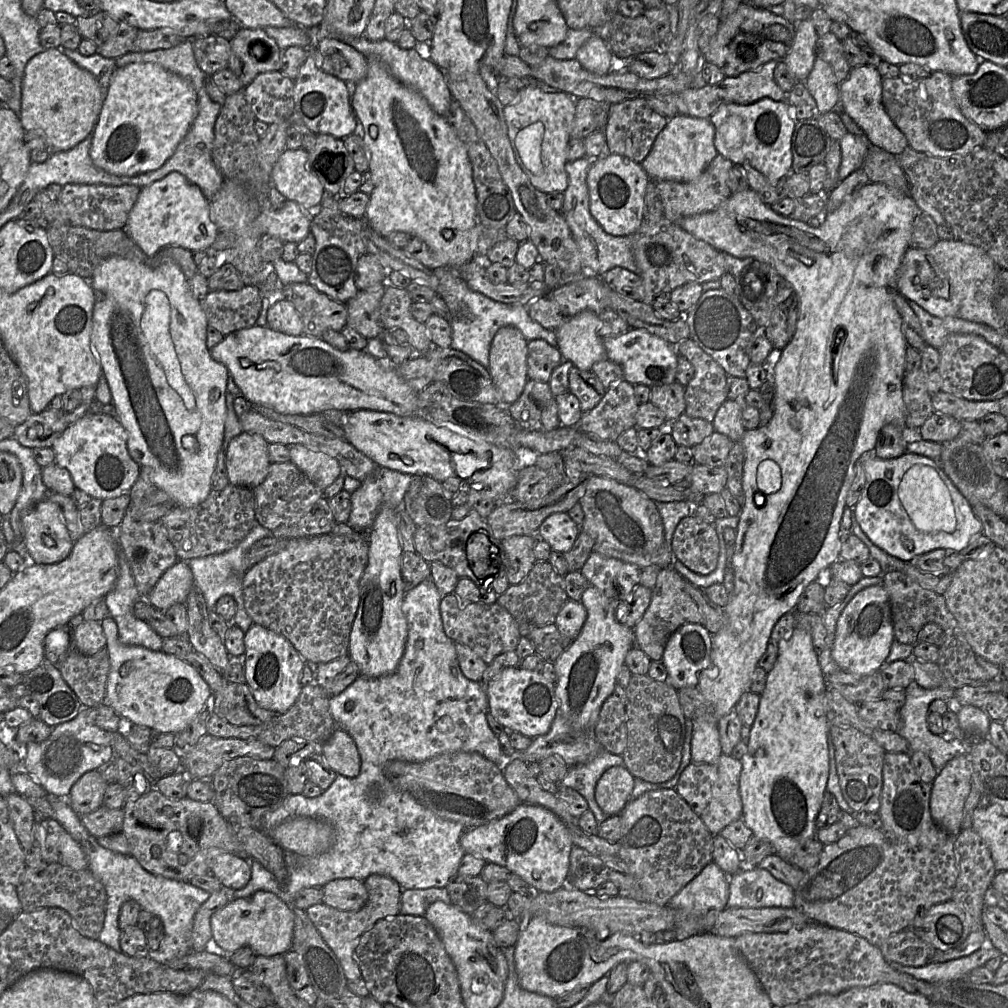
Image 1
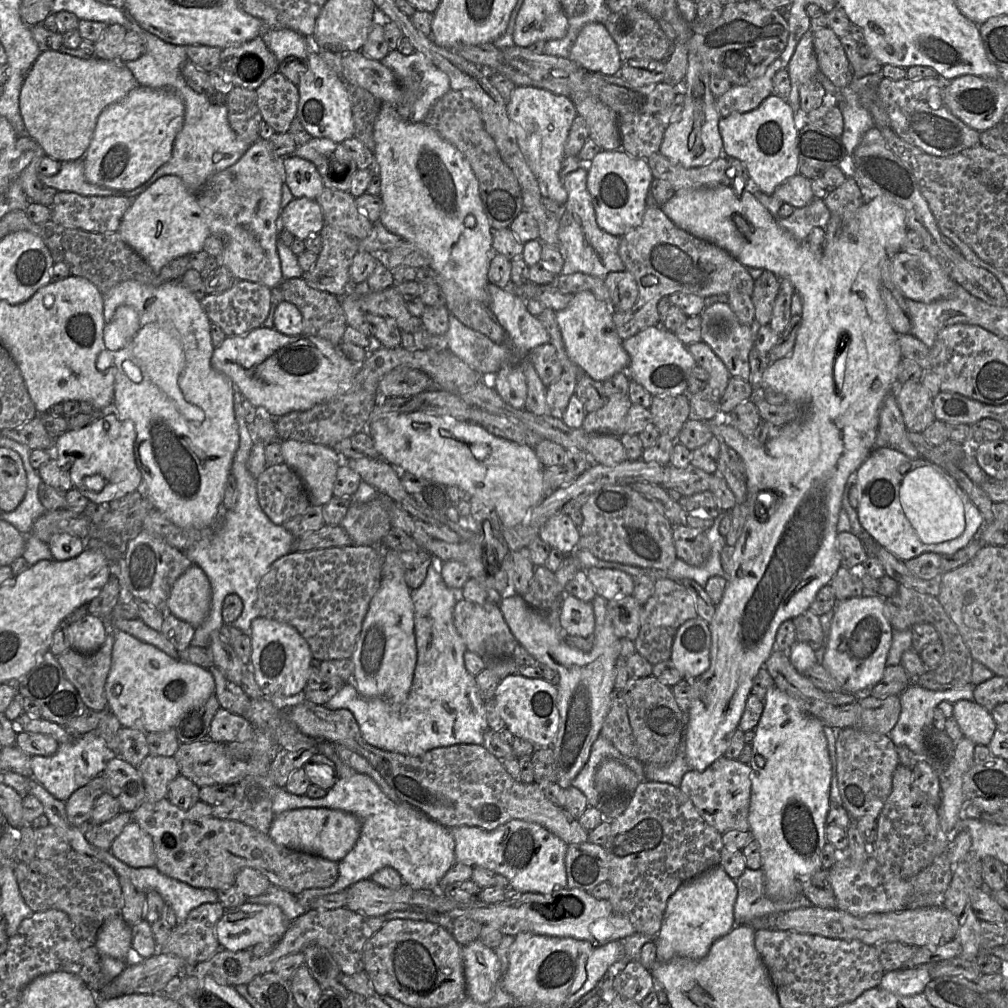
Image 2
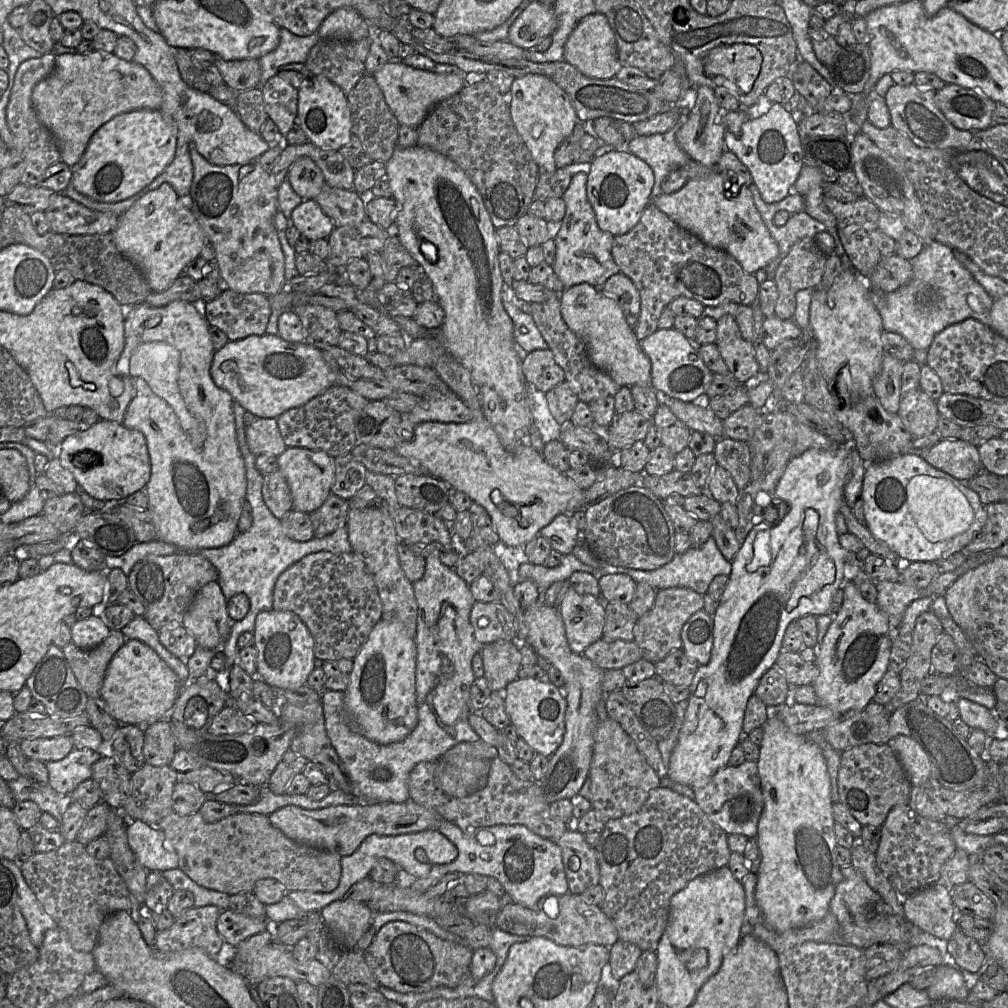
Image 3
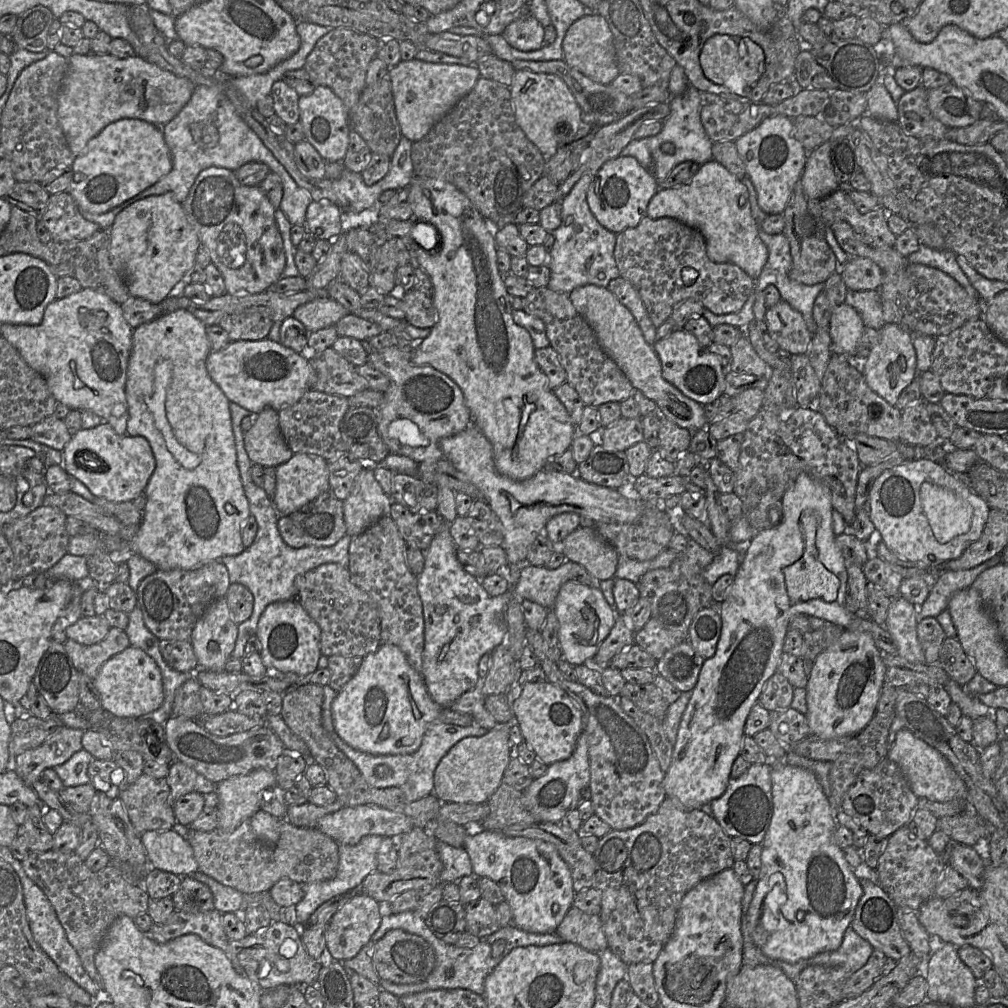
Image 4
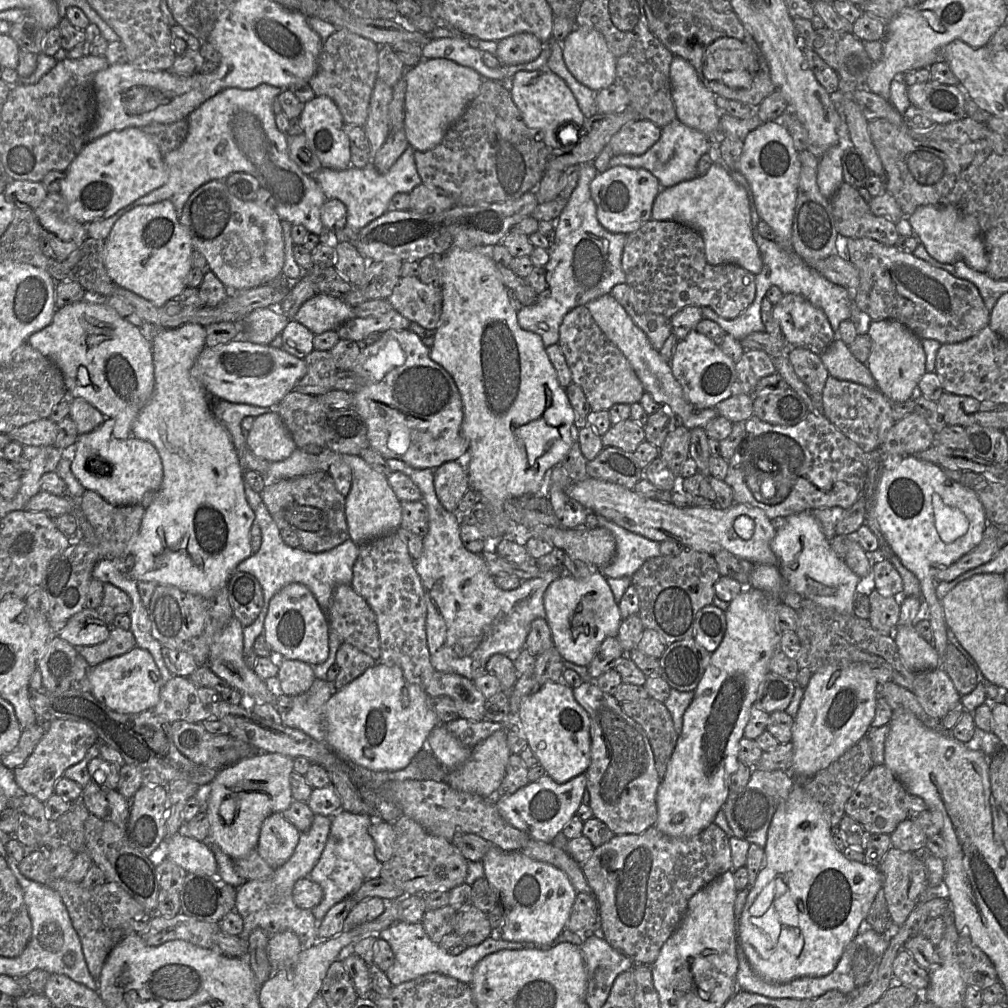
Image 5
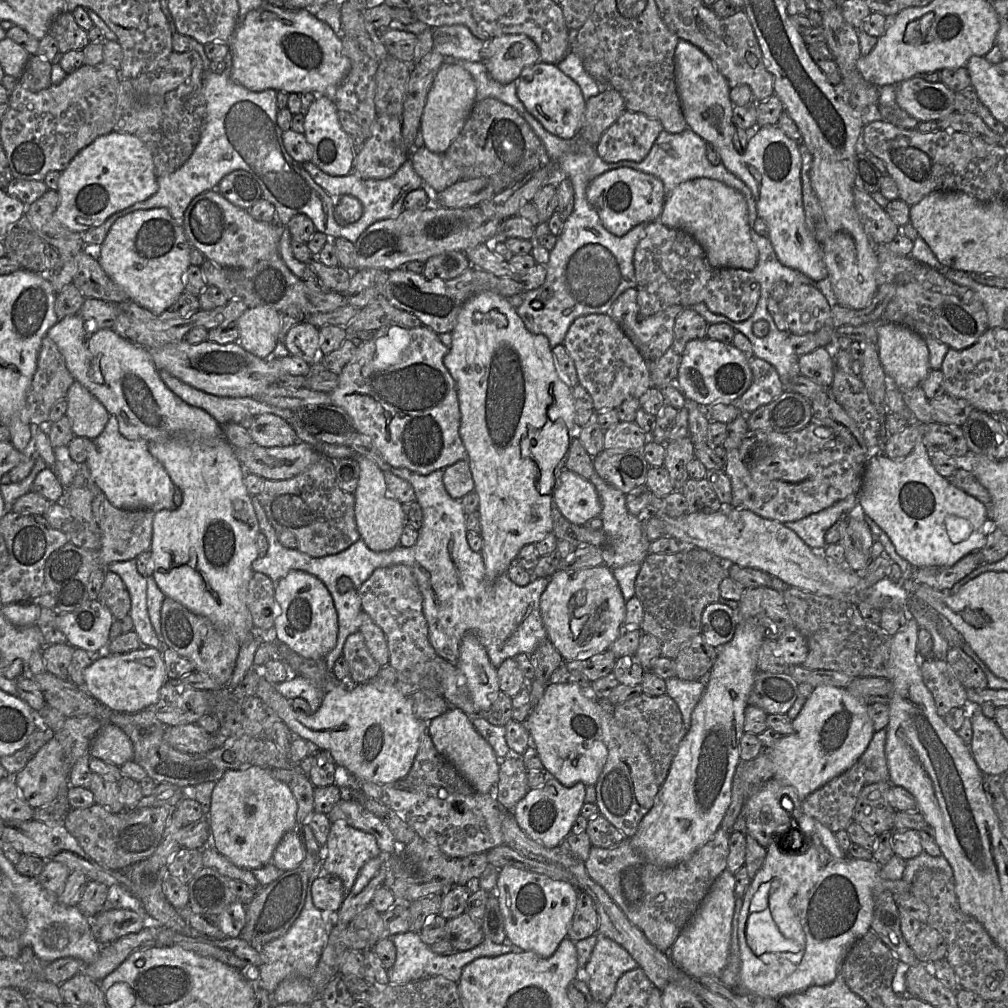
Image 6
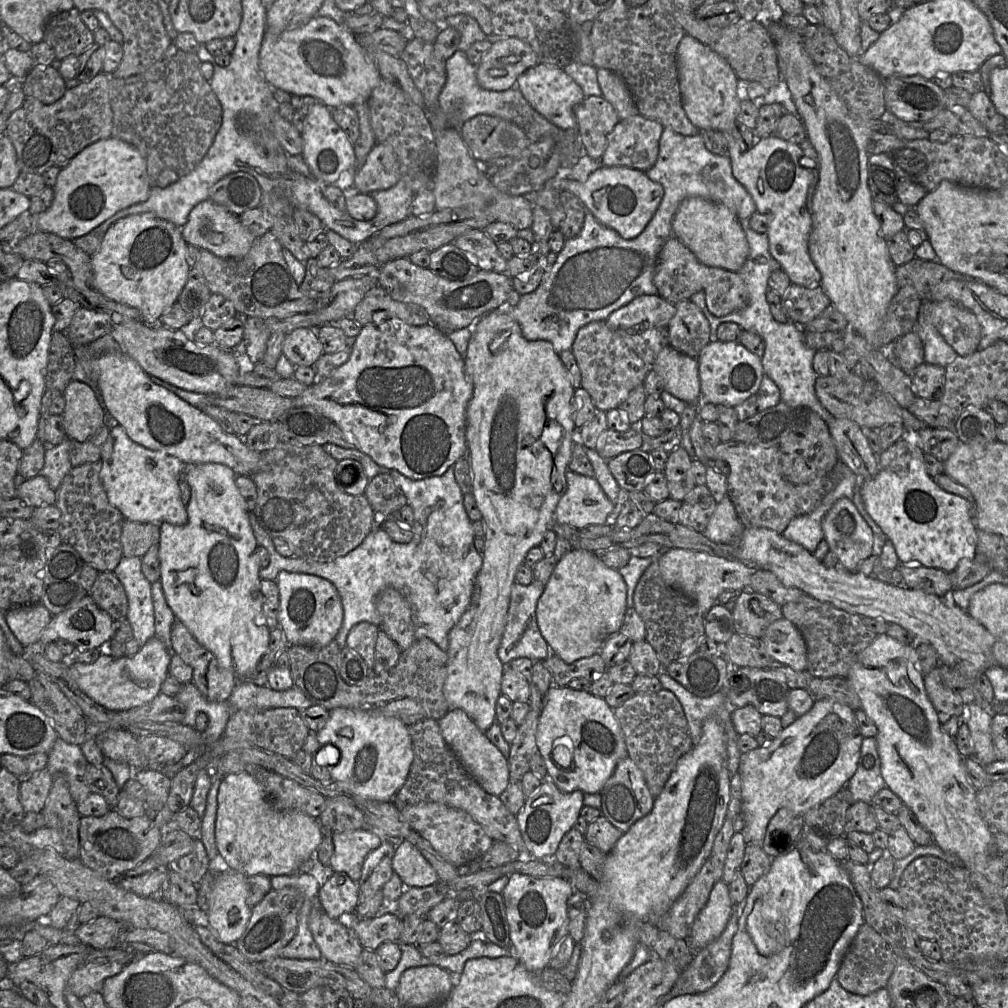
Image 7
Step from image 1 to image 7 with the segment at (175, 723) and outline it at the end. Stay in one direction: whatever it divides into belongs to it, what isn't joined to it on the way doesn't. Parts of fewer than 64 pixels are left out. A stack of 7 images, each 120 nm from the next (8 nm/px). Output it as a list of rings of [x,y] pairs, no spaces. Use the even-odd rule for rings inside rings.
[[[156,636],[150,638],[132,657],[101,654],[93,663],[69,665],[72,679],[87,696],[111,711],[127,711],[151,702],[168,675],[172,652]]]

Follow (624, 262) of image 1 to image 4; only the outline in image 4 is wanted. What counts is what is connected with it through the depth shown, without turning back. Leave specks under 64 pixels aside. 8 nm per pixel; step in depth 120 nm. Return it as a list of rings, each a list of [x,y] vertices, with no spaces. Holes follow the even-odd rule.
[[[583,174],[562,200],[561,225],[550,233],[554,235],[555,243],[546,262],[551,271],[547,287],[553,291],[569,294],[584,285],[607,288],[610,281],[621,276],[614,257],[617,234],[597,221],[587,202],[587,192],[593,177]]]

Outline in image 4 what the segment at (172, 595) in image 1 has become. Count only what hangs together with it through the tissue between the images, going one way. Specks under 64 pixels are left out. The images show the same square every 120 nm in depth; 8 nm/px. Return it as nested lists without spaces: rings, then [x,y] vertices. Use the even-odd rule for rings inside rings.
[[[226,598],[212,602],[196,623],[191,644],[200,669],[222,672],[232,657],[238,636]]]

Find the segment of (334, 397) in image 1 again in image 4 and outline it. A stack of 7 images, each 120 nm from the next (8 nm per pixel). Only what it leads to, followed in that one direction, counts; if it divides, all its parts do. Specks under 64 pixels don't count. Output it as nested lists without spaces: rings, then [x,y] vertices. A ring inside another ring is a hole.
[[[268,338],[231,341],[225,348],[209,353],[206,368],[230,402],[253,414],[267,408],[278,412],[289,407],[298,402],[314,384],[314,369],[307,354],[295,352]]]

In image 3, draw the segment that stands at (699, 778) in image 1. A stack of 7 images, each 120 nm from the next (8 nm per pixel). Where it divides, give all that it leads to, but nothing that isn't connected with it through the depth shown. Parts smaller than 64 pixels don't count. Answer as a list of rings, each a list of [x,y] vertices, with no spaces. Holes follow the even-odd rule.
[[[746,760],[736,767],[726,765],[718,769],[705,786],[692,789],[697,805],[727,835],[741,834],[755,839],[758,821],[764,808],[757,761]]]

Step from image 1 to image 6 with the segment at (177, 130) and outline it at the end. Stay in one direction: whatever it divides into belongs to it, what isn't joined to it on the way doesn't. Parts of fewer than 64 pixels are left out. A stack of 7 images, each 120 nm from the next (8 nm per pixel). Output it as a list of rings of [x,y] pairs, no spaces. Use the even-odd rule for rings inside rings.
[[[113,130],[108,134],[97,137],[79,151],[67,168],[61,172],[57,189],[59,201],[54,218],[71,231],[85,233],[103,224],[114,213],[148,199],[157,190],[157,175],[150,149],[138,137]]]

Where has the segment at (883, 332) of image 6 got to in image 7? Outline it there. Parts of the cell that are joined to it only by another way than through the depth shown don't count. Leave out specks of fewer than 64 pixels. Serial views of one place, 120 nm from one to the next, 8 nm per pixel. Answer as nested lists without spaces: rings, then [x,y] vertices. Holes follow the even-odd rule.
[[[911,331],[893,342],[891,359],[908,375],[925,362],[923,344],[915,331]]]

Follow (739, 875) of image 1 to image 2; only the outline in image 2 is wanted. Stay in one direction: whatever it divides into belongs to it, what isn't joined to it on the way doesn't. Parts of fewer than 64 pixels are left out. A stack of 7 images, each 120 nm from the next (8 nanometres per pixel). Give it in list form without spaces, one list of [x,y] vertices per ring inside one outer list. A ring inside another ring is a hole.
[[[746,868],[735,882],[737,885],[737,898],[734,905],[736,925],[749,925],[755,918],[805,907],[810,903],[803,894],[792,901],[775,901],[768,898],[764,891],[764,872],[761,869]]]

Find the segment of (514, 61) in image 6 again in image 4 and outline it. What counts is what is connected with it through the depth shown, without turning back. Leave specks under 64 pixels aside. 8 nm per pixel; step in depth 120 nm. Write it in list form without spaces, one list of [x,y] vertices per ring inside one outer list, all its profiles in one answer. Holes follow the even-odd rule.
[[[526,14],[509,24],[502,36],[513,48],[530,52],[542,48],[545,28],[532,15]]]

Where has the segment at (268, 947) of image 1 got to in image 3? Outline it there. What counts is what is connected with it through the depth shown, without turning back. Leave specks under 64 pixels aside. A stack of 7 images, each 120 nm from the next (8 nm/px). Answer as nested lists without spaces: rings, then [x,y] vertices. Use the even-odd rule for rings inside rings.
[[[228,908],[221,912],[216,927],[222,939],[235,947],[247,938],[271,928],[271,925],[267,919],[251,918]]]

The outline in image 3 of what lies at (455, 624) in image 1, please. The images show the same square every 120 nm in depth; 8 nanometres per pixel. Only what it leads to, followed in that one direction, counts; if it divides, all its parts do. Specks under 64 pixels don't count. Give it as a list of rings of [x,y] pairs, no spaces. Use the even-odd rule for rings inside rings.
[[[476,601],[470,612],[475,639],[483,645],[498,641],[516,642],[516,629],[509,611],[501,602]]]

